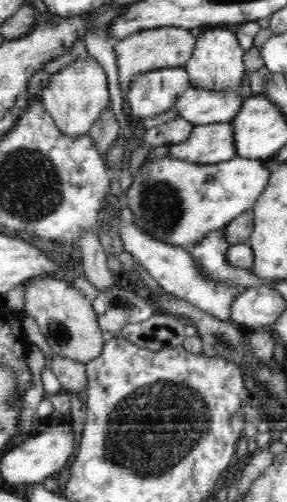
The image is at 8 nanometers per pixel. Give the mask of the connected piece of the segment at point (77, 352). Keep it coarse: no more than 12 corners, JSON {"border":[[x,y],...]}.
{"border":[[64,280],[24,282],[23,315],[79,363],[104,340],[91,301]]}

